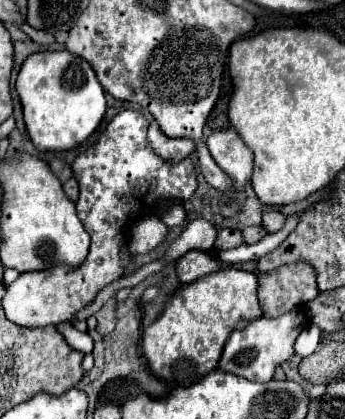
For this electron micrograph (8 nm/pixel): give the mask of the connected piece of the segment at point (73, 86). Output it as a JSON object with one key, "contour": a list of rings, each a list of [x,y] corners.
{"contour":[[[42,51],[30,55],[18,73],[16,91],[24,109],[24,123],[34,147],[46,151],[68,151],[82,145],[106,115],[106,97],[94,69],[68,51]]]}

